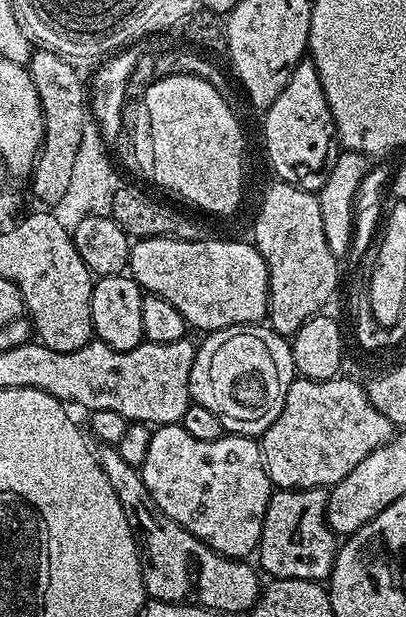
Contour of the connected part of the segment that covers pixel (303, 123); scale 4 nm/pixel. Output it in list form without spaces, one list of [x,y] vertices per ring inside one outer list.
[[[310,59],[297,63],[285,91],[273,99],[273,103],[262,114],[263,149],[274,175],[298,189],[318,191],[325,183],[327,170],[333,160],[331,148],[336,148],[337,134],[333,111],[325,99],[325,87],[317,75],[317,67]]]

